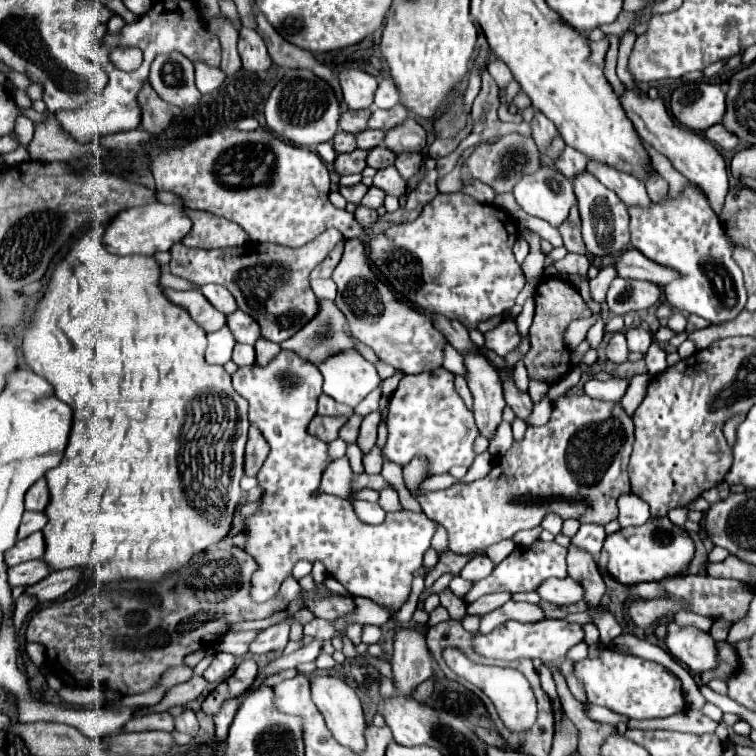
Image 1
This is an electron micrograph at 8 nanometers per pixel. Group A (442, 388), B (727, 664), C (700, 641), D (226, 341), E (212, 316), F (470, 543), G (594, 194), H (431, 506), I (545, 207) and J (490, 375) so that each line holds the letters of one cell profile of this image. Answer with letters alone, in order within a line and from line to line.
A
B
C
D
E
F H
G
I
J

